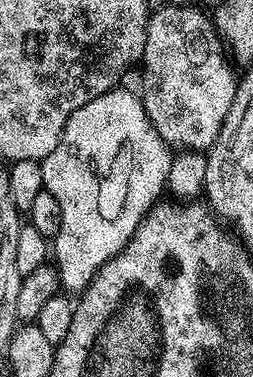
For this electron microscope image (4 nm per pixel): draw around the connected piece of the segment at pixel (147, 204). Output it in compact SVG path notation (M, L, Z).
M113 89L86 101L66 121L66 129L58 145L40 163L44 190L54 193L62 208L62 229L54 240L54 266L65 292L83 292L106 261L110 261L134 237L140 223L161 202L168 174L173 161L173 152L158 137L154 125L135 90Z

